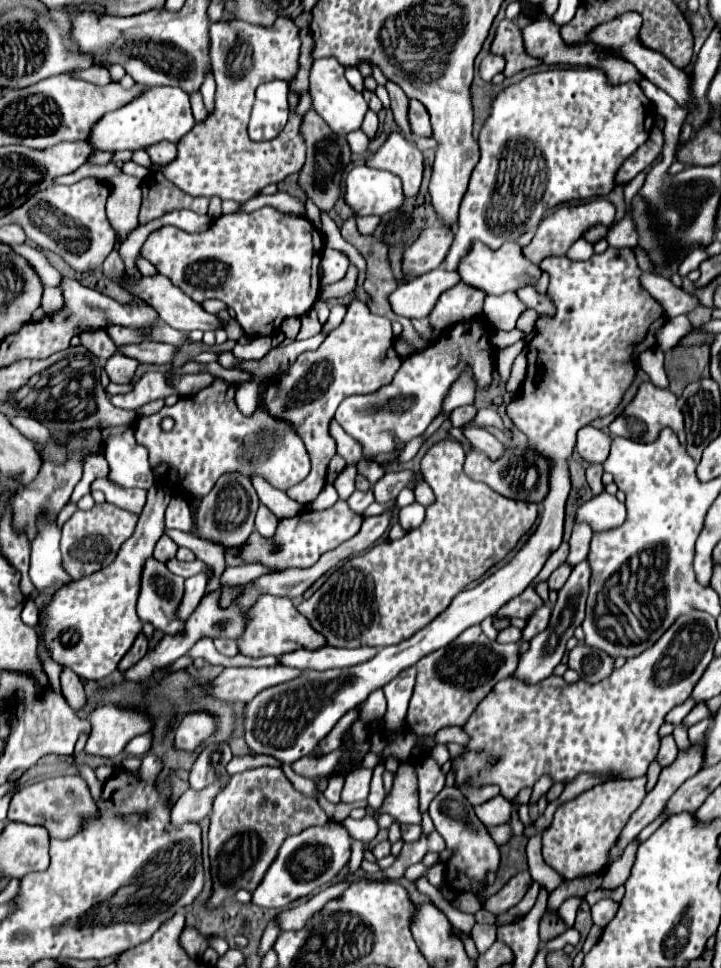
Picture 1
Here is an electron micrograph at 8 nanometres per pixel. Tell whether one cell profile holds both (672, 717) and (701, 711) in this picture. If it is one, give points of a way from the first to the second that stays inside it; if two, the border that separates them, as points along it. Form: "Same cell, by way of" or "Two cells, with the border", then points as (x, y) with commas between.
Two cells, with the border (683, 723), (685, 717), (696, 706), (697, 703)

